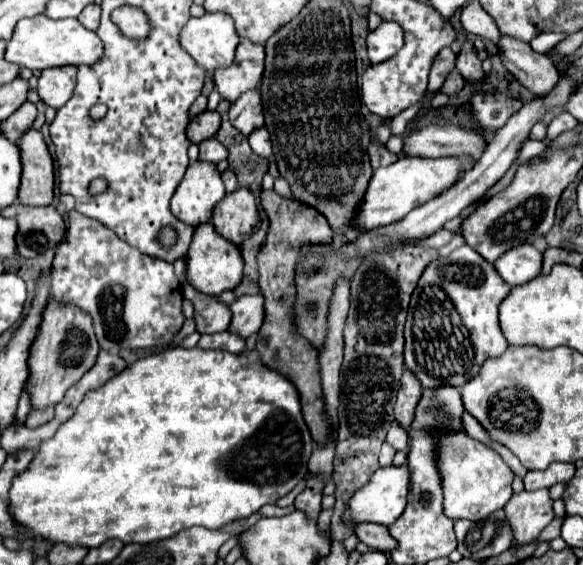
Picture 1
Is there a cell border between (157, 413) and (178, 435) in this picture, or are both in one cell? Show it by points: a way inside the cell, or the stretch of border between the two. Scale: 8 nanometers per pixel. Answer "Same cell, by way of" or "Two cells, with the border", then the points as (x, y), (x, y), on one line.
Same cell, by way of (174, 418)

